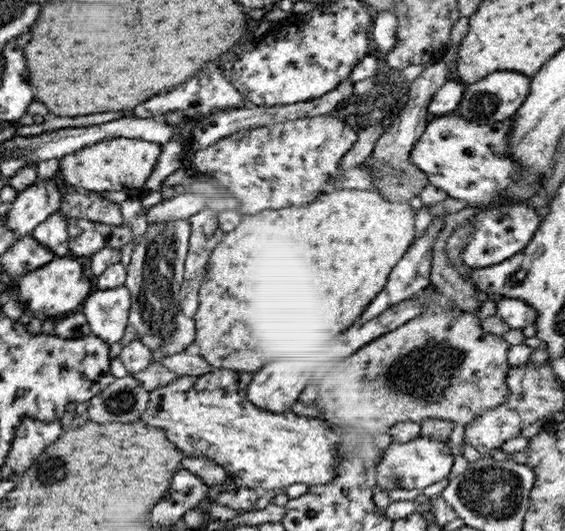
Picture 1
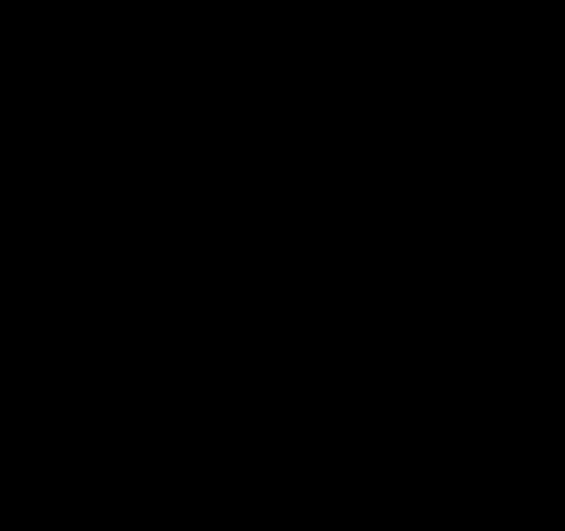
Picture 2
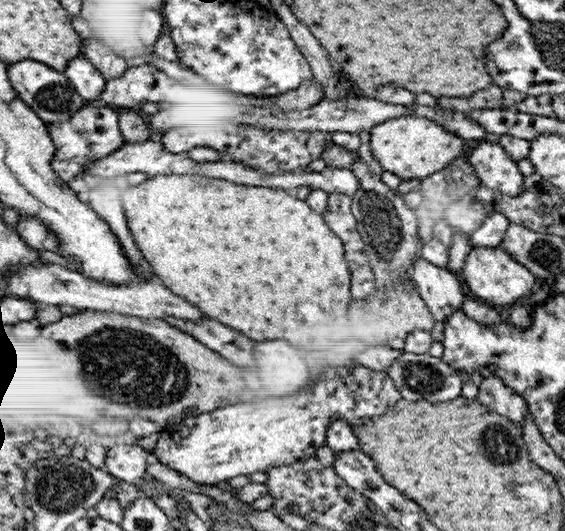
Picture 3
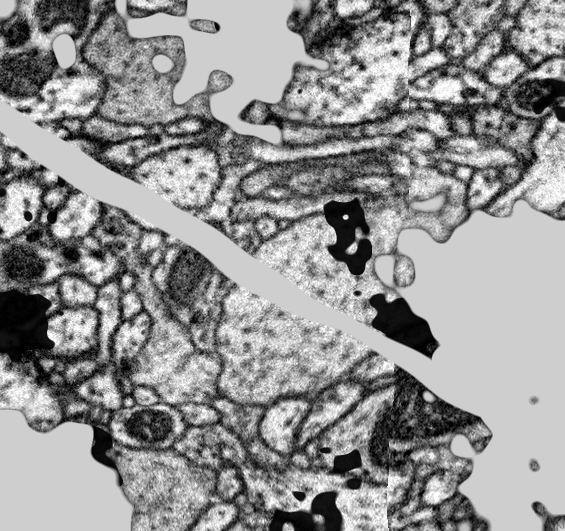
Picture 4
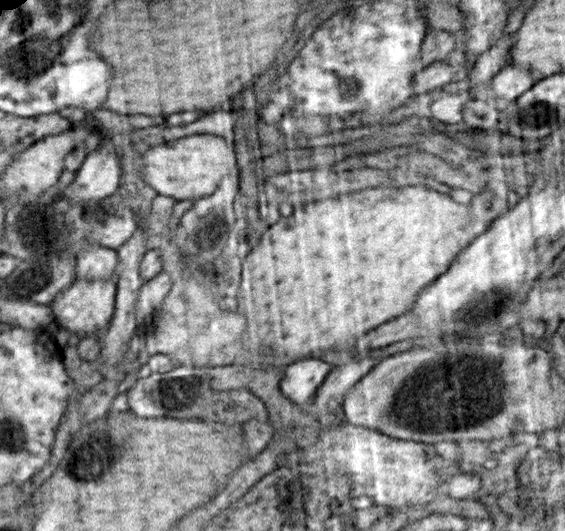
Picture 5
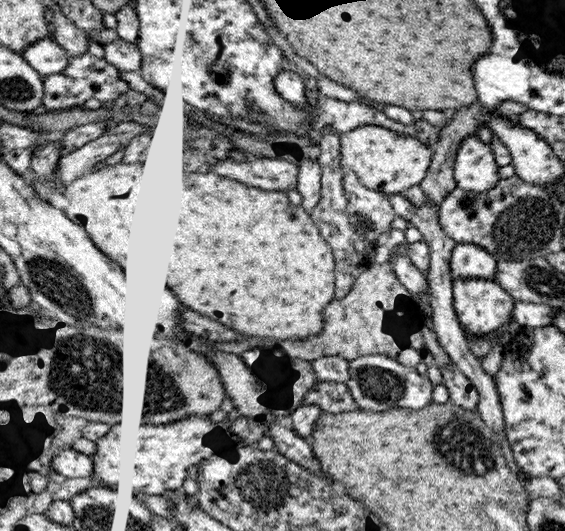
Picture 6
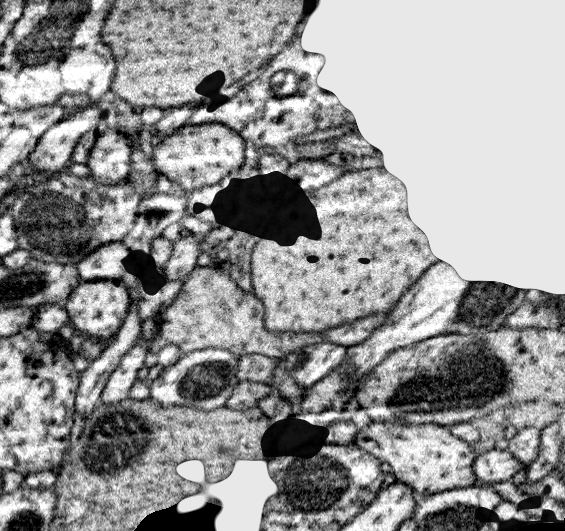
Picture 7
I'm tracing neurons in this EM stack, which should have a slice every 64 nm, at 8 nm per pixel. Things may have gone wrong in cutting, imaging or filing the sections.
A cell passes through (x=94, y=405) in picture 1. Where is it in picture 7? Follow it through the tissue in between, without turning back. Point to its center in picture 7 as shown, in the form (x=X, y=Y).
(x=204, y=380)

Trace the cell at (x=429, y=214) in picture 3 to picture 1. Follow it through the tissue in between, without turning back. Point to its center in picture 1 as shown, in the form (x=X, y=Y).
(x=80, y=205)

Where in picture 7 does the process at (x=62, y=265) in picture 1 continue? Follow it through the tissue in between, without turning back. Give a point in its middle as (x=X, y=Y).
(x=99, y=308)

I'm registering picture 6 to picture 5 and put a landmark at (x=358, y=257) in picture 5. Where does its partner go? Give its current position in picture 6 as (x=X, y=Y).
(x=224, y=245)

